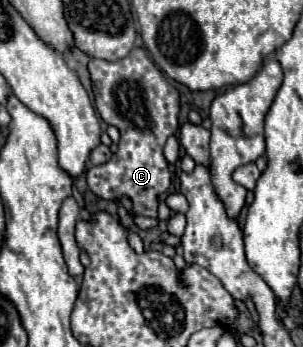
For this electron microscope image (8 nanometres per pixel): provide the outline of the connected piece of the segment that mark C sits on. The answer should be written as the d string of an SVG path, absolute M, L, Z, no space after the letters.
M133 48L127 58L121 58L117 62L107 60L89 60L89 74L91 74L91 88L95 94L95 106L101 118L107 124L113 124L121 132L119 150L113 154L113 158L100 166L91 166L87 170L87 184L93 194L107 202L119 202L123 196L131 198L133 210L141 216L155 218L158 212L159 196L167 192L171 186L172 174L167 166L167 160L163 158L163 146L169 136L177 134L179 130L179 92L175 86L171 86L159 68L153 64L153 60L147 56L145 48Z

